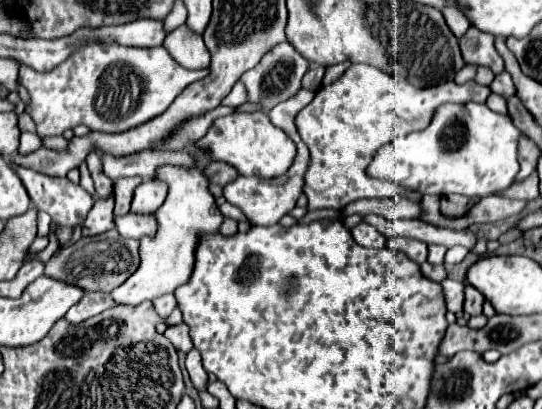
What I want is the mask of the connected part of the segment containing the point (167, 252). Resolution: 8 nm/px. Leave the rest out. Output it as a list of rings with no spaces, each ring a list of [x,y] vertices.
[[[190,145],[188,151],[194,155],[194,167],[158,167],[154,179],[164,181],[168,185],[166,201],[154,213],[158,231],[154,237],[140,239],[140,267],[132,273],[118,289],[112,291],[112,299],[122,305],[138,305],[146,299],[156,299],[158,295],[174,293],[180,285],[184,285],[194,269],[194,251],[202,237],[214,235],[220,231],[224,215],[220,213],[214,197],[208,191],[206,167],[210,163],[208,151],[202,147]]]

